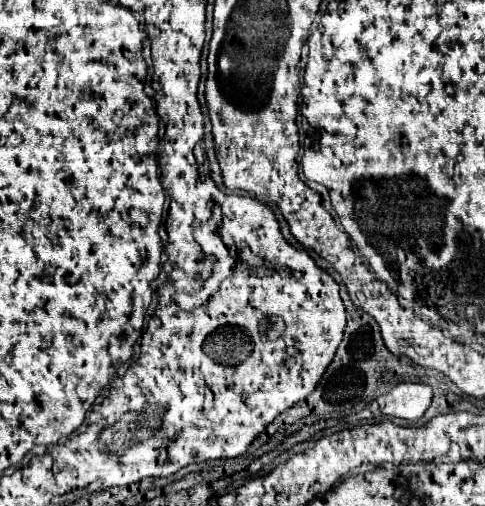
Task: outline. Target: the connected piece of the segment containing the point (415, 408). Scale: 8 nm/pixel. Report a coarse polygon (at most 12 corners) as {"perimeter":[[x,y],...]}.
{"perimeter":[[400,383],[378,399],[382,415],[418,421],[432,387]]}

